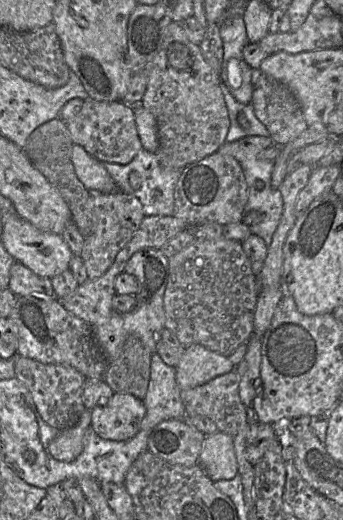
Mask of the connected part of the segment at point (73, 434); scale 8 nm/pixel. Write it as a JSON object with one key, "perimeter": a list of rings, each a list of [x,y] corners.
{"perimeter":[[[85,409],[75,426],[59,431],[58,435],[50,442],[51,455],[59,461],[75,460],[83,450],[84,436],[90,427],[91,410]]]}

